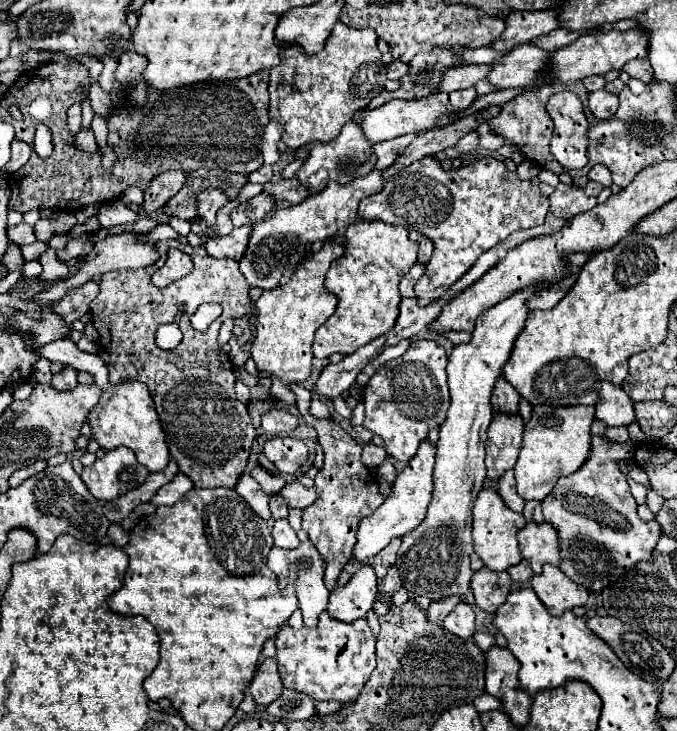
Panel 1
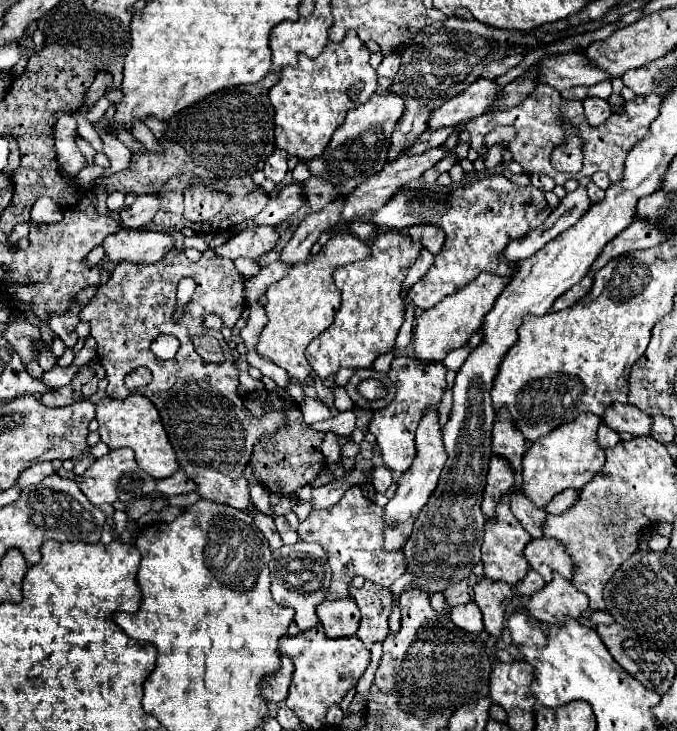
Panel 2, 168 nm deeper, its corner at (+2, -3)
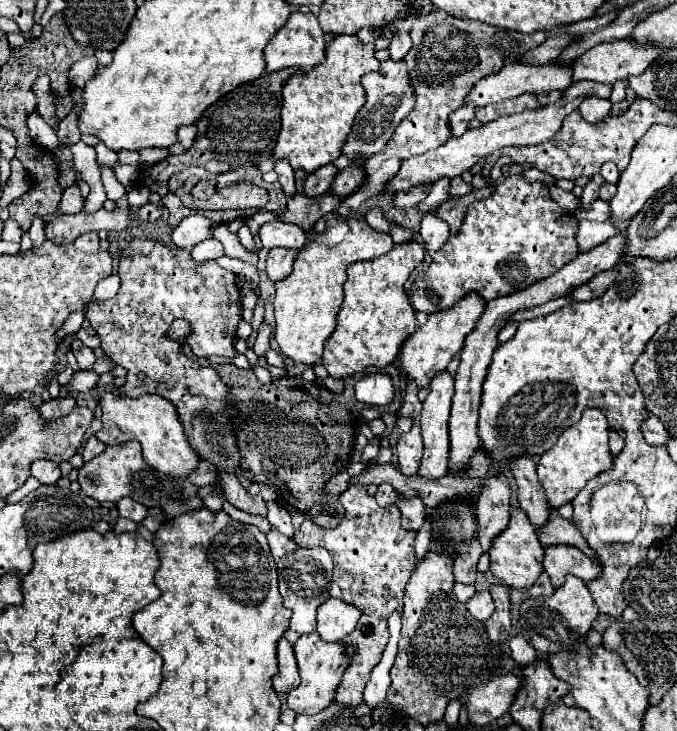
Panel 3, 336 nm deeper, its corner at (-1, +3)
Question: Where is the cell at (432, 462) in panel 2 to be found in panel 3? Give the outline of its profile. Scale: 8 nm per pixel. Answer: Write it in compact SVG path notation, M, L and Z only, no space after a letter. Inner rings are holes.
M438 373L430 383L430 393L424 399L424 409L420 415L420 427L424 437L424 457L420 461L420 475L428 479L438 479L448 473L448 459L450 459L450 439L448 439L448 415L450 415L450 401L454 393L454 379L450 373Z

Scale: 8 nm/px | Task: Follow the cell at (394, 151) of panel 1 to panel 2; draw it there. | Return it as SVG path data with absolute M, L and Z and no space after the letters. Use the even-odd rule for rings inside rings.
M441 127L441 129L437 129L437 131L427 129L427 131L423 133L423 137L419 139L419 143L415 143L413 147L409 147L407 153L423 153L423 151L427 151L427 149L431 149L431 147L439 147L439 145L443 145L443 143L447 141L447 137L449 137L453 131L455 131L453 127Z

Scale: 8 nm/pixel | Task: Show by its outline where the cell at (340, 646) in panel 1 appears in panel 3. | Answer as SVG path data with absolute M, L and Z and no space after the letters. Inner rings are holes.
M306 633L294 643L294 653L298 659L298 669L302 683L288 693L288 707L296 713L304 715L316 715L324 711L334 701L334 689L342 681L342 673L346 671L346 665L350 665L350 655L346 653L344 643L326 643L318 637L318 633Z

